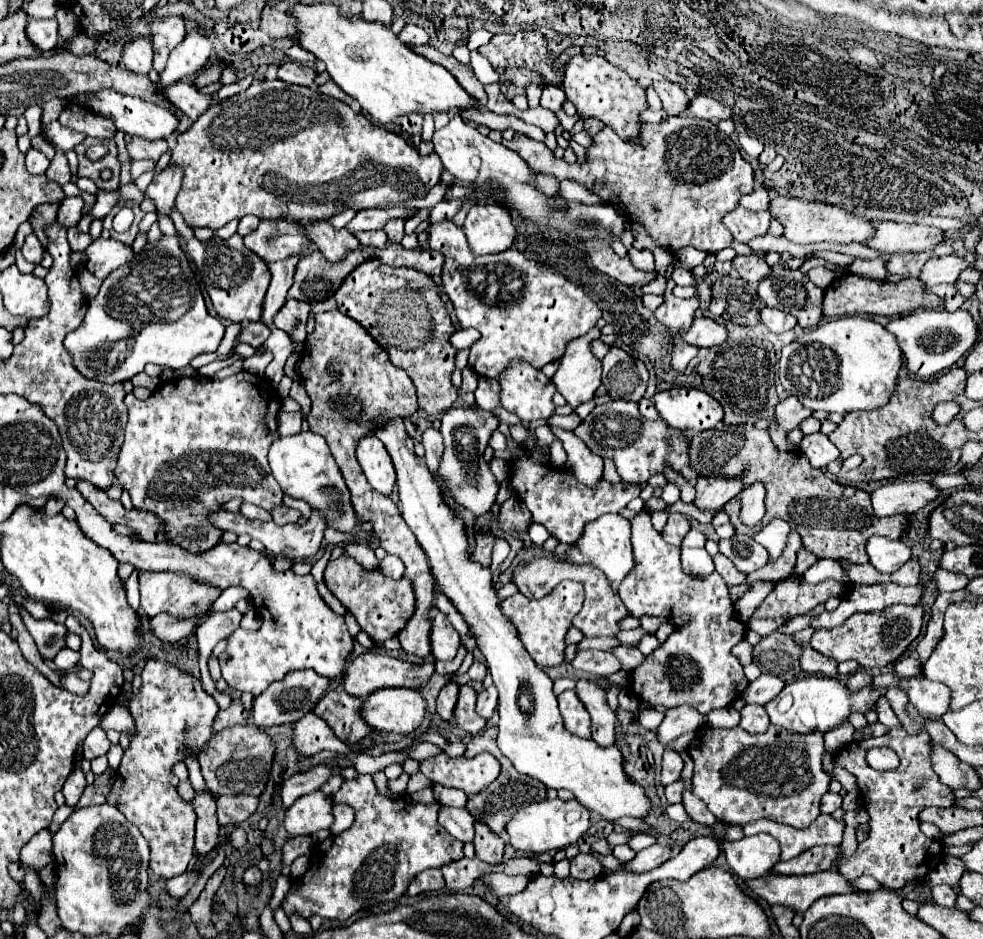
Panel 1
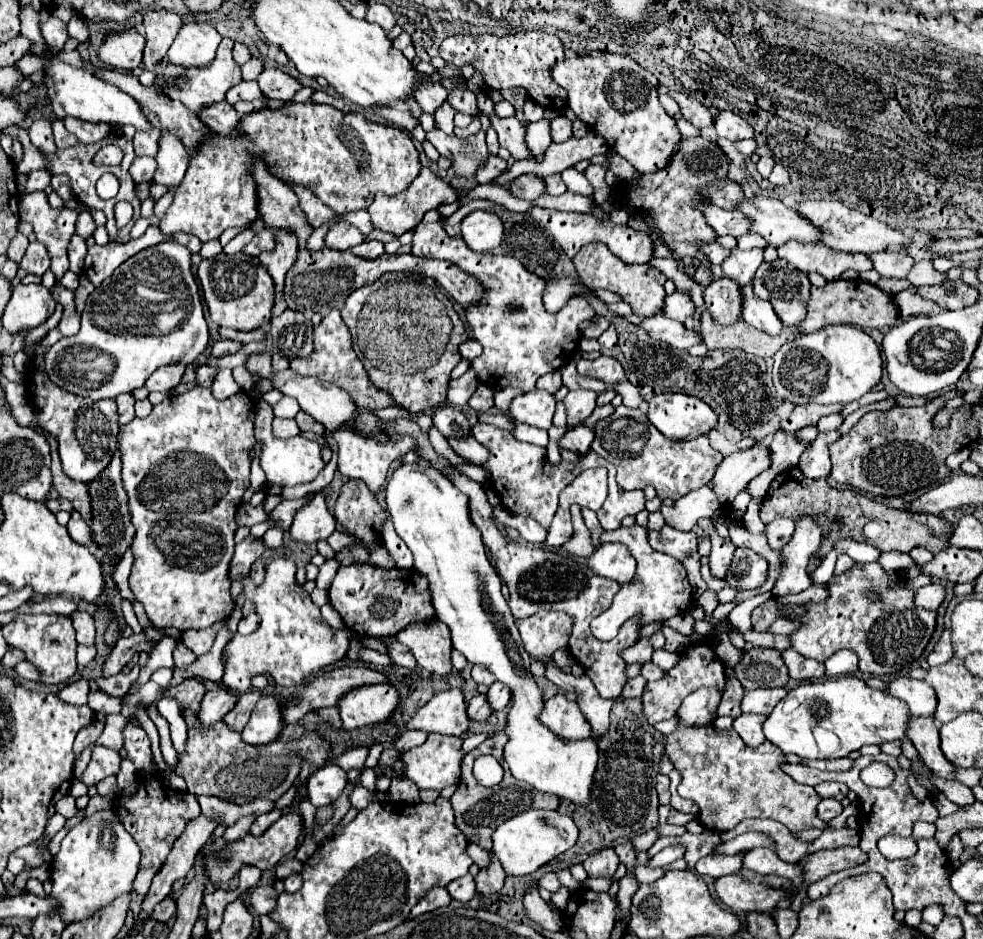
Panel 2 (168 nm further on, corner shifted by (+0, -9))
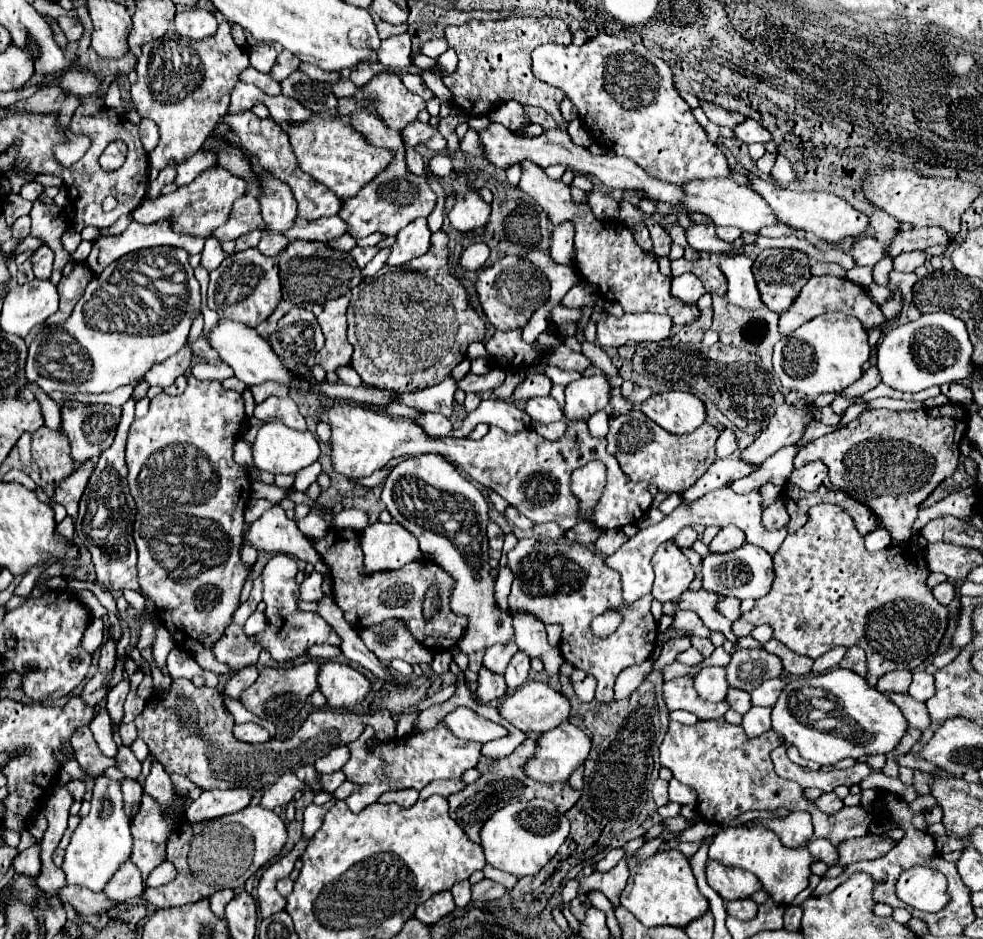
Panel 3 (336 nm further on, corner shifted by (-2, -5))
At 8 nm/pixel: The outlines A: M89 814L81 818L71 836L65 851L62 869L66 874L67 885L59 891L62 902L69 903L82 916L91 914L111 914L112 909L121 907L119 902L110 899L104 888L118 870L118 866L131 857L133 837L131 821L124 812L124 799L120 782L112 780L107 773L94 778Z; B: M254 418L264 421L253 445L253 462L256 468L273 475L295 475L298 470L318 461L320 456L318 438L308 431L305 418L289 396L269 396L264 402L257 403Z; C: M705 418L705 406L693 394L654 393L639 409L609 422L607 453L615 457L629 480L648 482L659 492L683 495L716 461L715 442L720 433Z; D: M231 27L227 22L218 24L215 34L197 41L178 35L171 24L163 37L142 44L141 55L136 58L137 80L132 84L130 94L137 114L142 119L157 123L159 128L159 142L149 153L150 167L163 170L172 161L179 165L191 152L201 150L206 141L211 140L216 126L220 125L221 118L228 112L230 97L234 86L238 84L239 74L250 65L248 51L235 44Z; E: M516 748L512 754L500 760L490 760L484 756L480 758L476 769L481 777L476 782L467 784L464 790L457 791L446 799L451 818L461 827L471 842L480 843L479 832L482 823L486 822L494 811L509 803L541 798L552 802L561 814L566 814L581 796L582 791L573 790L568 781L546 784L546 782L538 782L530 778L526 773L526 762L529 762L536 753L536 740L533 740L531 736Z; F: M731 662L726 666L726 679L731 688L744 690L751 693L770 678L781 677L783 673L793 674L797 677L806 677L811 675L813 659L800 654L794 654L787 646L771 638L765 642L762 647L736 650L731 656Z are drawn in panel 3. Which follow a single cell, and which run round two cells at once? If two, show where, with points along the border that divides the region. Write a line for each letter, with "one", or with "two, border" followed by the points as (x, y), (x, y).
A: two, border (67, 885), (78, 884), (92, 891), (103, 891)
B: two, border (264, 423), (272, 420), (281, 420), (289, 427), (307, 431)
C: two, border (637, 409), (664, 429), (675, 434), (693, 431), (704, 422)
D: one
E: one
F: two, border (761, 647), (779, 658), (784, 672)

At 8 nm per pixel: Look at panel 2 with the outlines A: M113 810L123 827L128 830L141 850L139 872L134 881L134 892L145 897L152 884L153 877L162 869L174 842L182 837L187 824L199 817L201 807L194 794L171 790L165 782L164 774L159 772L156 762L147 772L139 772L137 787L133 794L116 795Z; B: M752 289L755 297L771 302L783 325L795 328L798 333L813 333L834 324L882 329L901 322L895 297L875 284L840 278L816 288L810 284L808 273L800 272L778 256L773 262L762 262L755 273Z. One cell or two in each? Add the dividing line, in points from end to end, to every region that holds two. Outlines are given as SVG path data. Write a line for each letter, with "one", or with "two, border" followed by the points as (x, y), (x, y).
A: one
B: two, border (812, 286), (810, 289), (810, 300), (806, 307), (806, 315), (795, 328)

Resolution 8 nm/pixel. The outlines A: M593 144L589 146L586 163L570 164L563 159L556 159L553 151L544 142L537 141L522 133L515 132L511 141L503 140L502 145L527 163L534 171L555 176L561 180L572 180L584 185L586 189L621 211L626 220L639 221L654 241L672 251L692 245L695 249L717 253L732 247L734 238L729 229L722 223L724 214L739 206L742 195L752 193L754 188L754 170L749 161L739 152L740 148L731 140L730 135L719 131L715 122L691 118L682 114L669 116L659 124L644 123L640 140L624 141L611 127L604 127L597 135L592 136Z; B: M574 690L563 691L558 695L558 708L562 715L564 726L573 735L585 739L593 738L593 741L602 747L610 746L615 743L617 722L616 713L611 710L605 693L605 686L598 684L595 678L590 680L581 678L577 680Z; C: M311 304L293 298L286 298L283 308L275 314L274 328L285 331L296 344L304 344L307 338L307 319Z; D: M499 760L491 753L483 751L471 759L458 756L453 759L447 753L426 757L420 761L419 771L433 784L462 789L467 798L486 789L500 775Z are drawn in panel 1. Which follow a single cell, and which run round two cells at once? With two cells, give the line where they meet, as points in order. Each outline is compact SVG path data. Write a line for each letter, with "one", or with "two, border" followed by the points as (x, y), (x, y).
A: one
B: two, border (574, 690), (589, 715), (592, 737)
C: one
D: one

